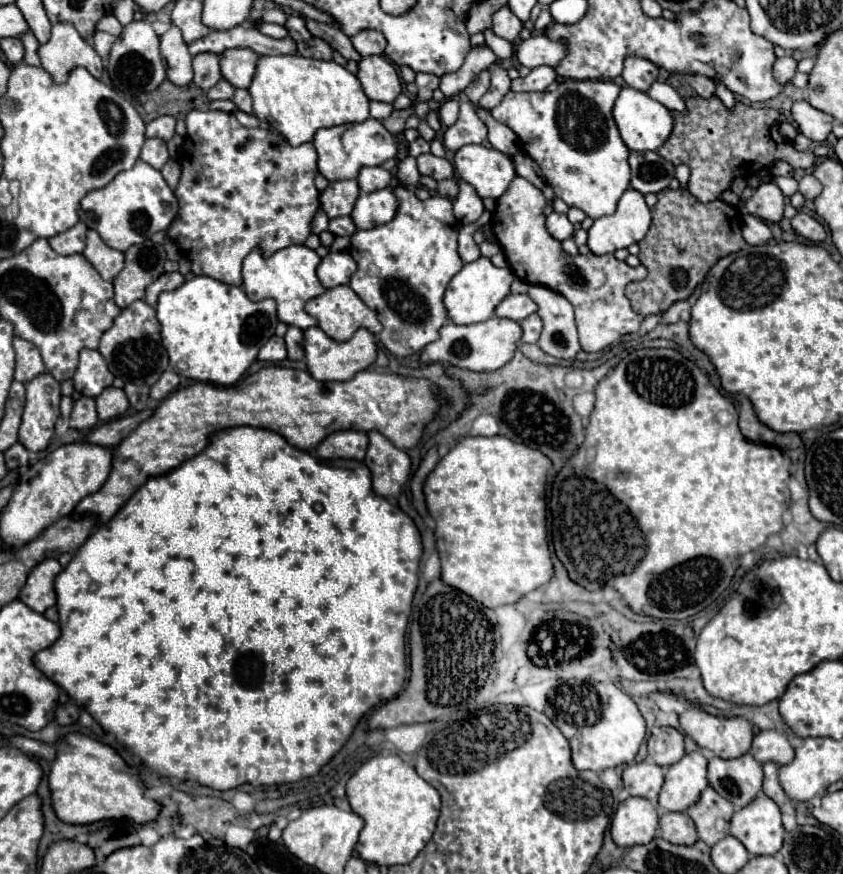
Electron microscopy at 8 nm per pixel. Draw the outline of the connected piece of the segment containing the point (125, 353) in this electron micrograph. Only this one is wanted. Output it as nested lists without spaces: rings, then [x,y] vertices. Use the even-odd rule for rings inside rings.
[[[134,301],[114,319],[114,325],[102,335],[98,351],[106,359],[110,371],[126,383],[154,385],[158,377],[168,369],[168,353],[160,339],[156,309],[150,307],[146,301]]]

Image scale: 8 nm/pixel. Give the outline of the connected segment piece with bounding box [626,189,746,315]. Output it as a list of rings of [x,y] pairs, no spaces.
[[[688,189],[660,191],[658,203],[652,207],[652,227],[638,243],[638,259],[648,269],[648,275],[642,281],[626,285],[626,297],[630,299],[632,309],[640,315],[662,313],[672,303],[688,299],[720,257],[746,247],[740,227],[742,215],[734,205],[720,199],[700,203]]]

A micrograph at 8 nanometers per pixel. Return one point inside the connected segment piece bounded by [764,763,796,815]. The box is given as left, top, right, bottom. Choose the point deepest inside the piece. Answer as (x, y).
(772, 788)

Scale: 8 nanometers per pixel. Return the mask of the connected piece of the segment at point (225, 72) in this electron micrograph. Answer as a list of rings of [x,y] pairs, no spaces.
[[[244,47],[228,49],[220,55],[222,77],[226,81],[230,81],[230,85],[246,89],[246,87],[250,87],[250,83],[254,79],[258,59],[260,59],[260,55],[256,51],[250,51]]]

